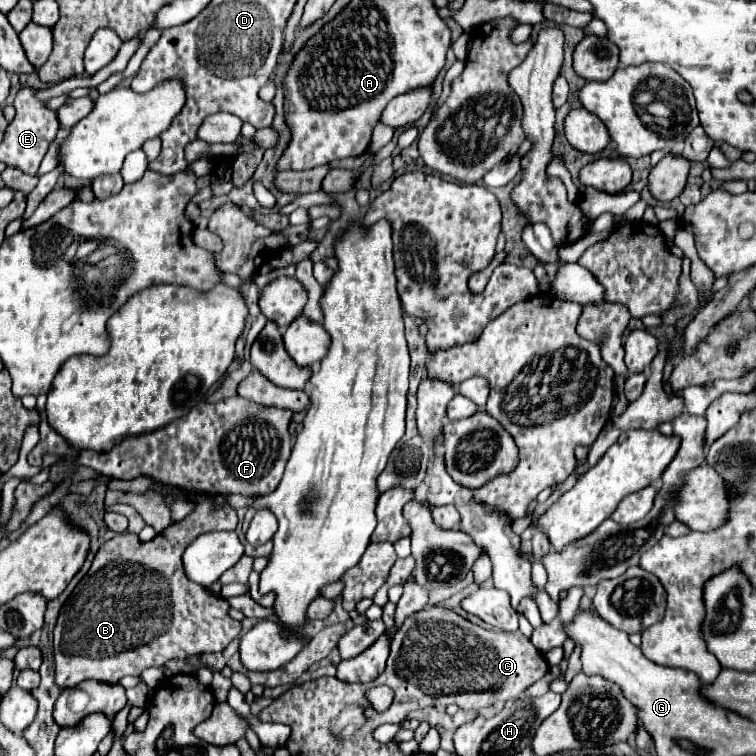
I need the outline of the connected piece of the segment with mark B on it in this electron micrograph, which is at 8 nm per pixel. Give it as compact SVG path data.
M202 499L194 503L194 511L182 521L172 523L152 541L144 543L134 533L118 533L106 541L84 579L76 585L68 601L64 603L58 623L54 627L54 659L56 659L56 683L66 687L76 687L86 679L118 683L126 675L140 675L148 667L162 667L170 659L186 659L202 653L222 651L240 633L240 623L228 617L228 601L210 593L206 587L190 581L182 567L182 553L202 533L208 531L234 531L236 511L230 505L214 507L212 499Z

